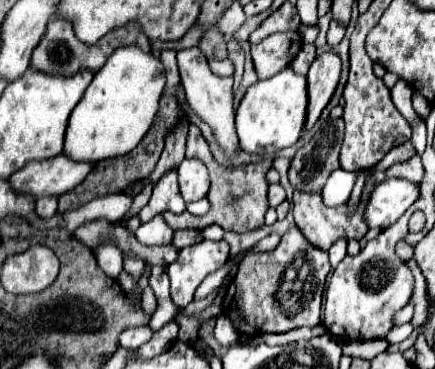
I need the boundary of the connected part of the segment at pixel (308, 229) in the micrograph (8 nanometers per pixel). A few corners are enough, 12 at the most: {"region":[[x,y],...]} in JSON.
{"region":[[366,179],[354,215],[324,207],[322,191],[294,191],[294,221],[328,251],[338,239],[360,241],[374,179]]}

